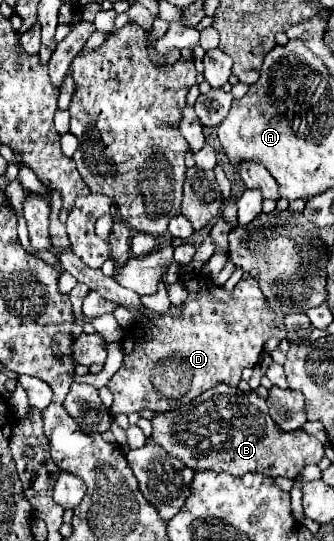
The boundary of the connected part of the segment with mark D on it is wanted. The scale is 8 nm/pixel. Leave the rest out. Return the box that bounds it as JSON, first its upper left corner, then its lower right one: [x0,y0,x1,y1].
[107,276,287,416]

